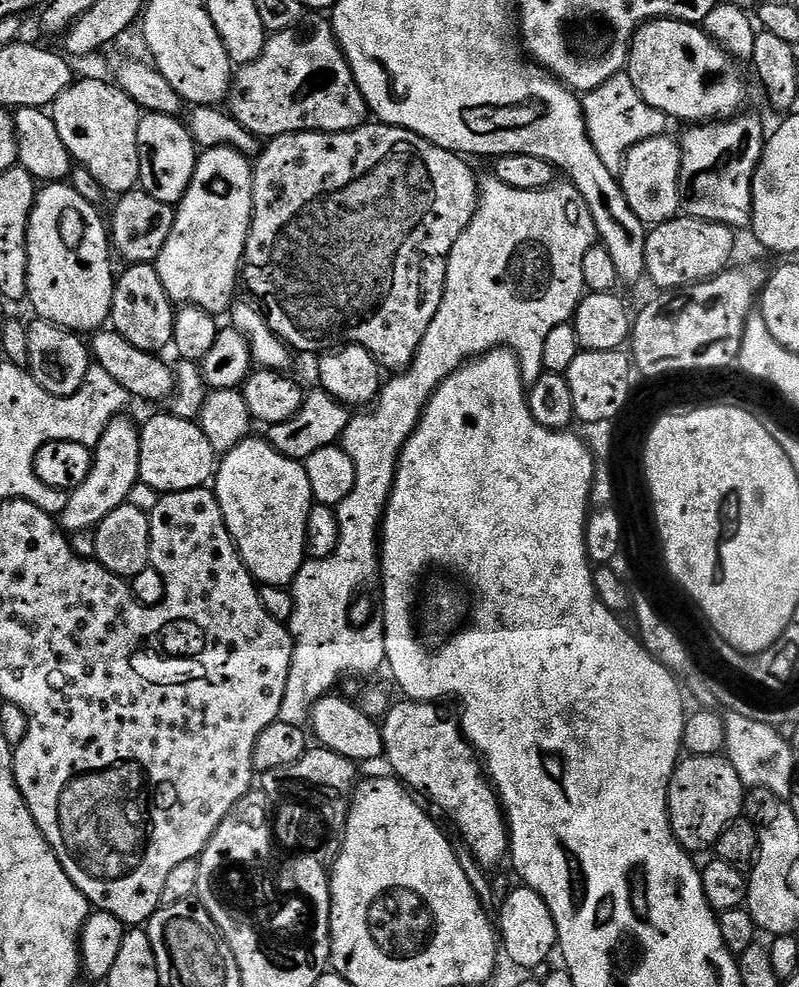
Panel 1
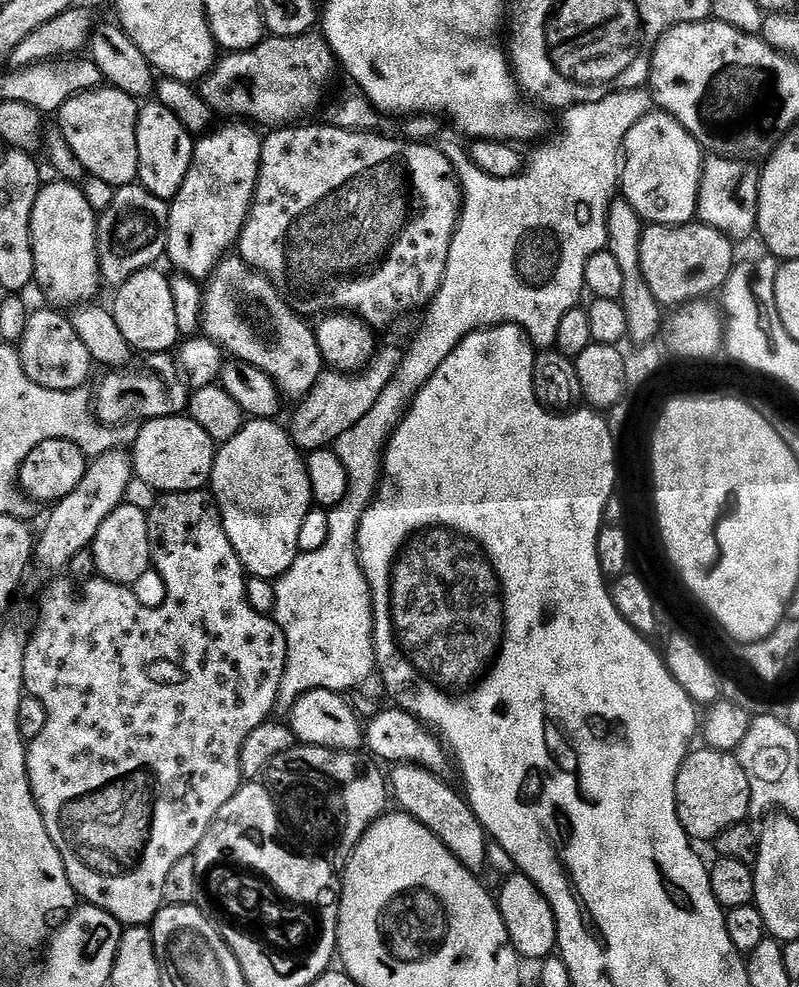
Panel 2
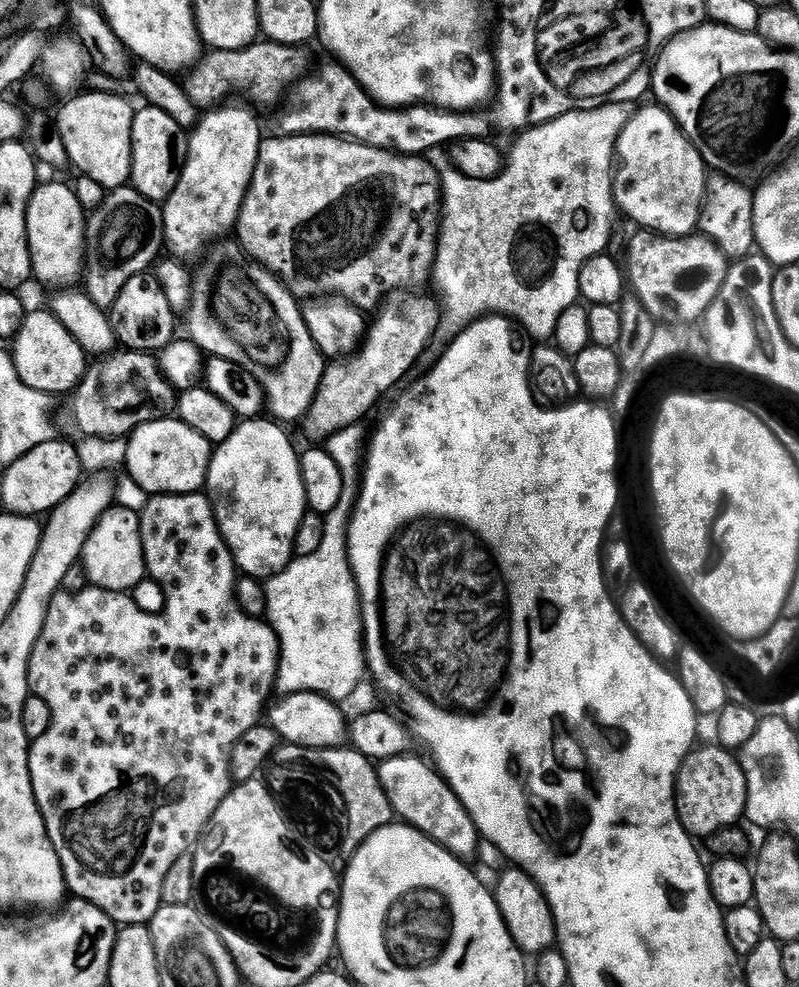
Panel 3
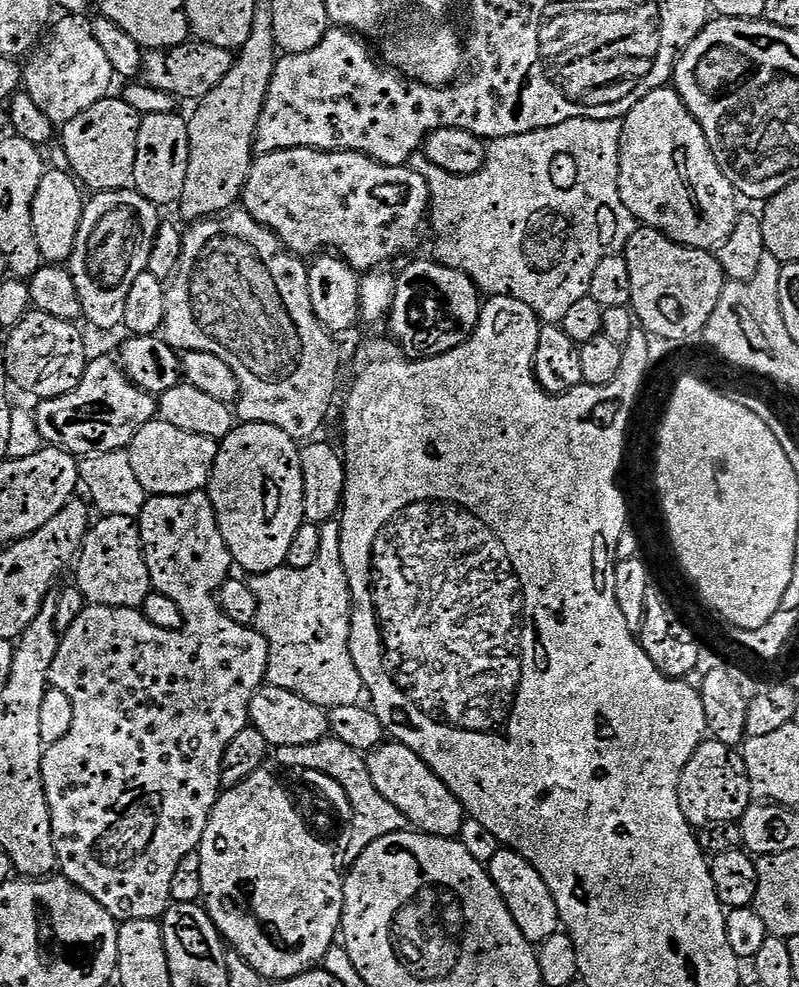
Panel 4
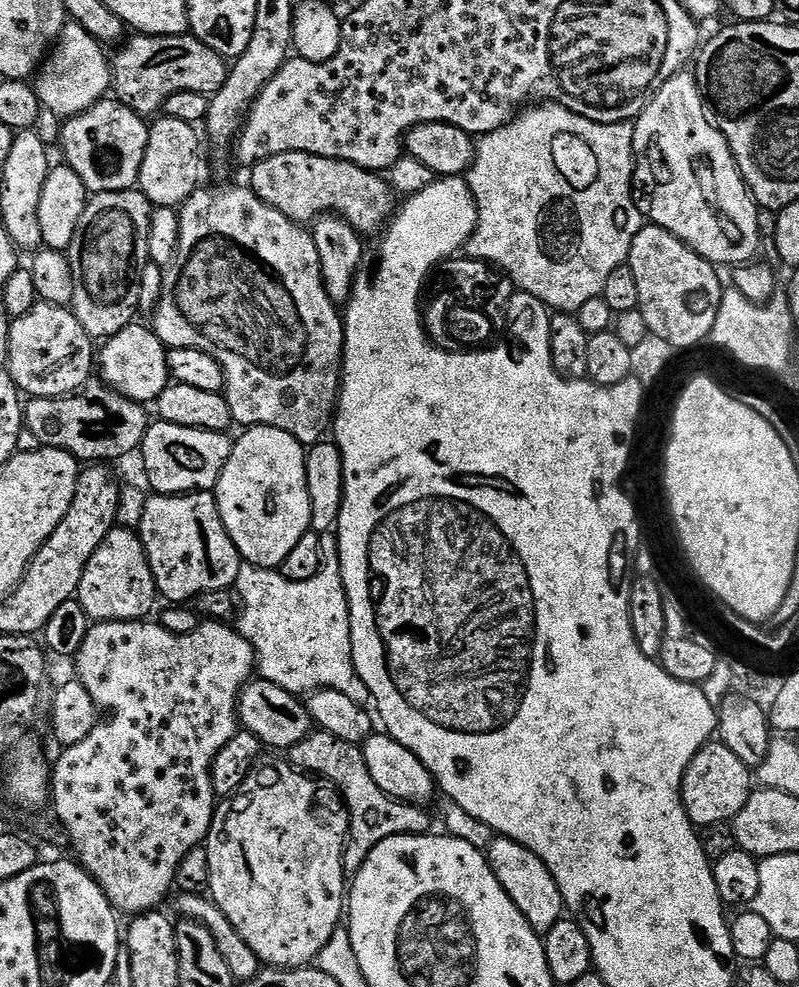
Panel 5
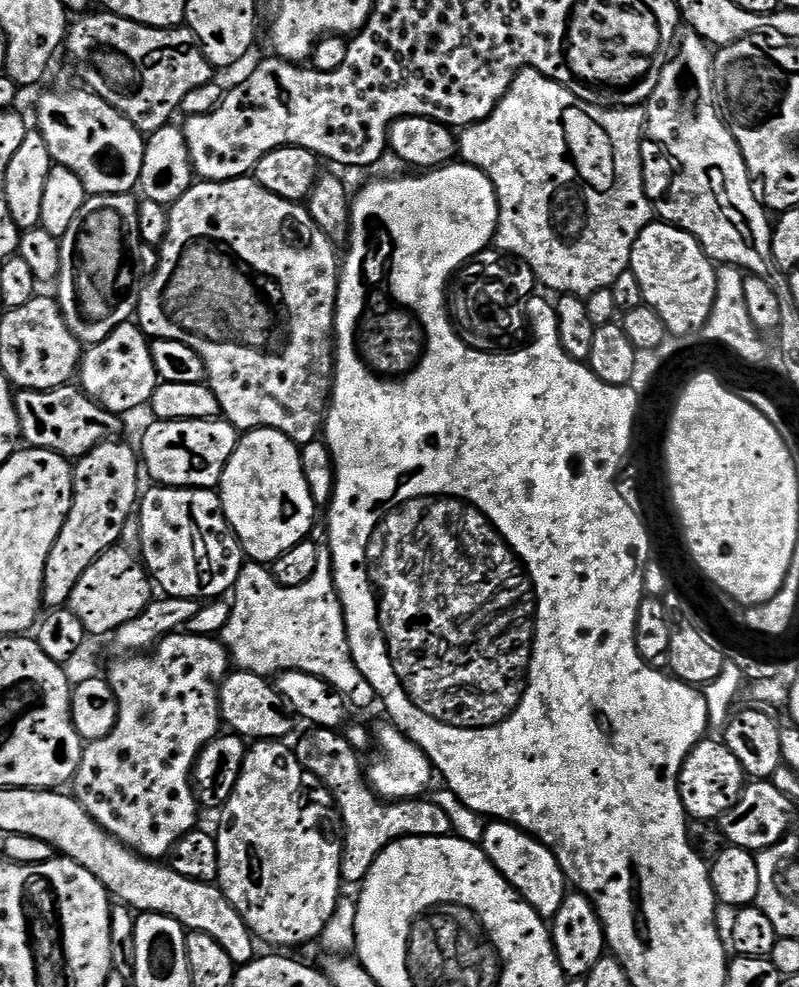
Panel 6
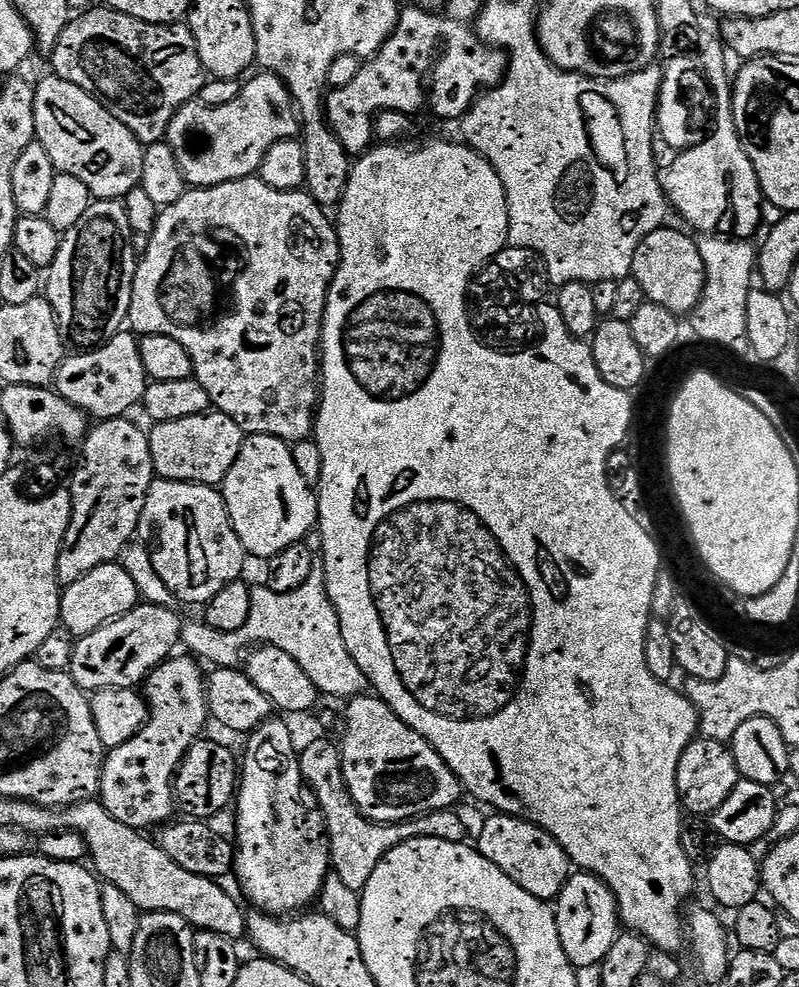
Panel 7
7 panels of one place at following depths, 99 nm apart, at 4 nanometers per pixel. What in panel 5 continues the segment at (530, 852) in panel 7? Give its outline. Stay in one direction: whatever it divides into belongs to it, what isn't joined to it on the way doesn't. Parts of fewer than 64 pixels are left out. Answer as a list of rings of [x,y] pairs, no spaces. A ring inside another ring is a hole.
[[[496,838],[489,845],[486,855],[502,890],[510,894],[510,902],[514,902],[518,910],[522,910],[522,918],[530,922],[534,931],[541,934],[549,932],[554,922],[565,919],[566,909],[562,890],[558,890],[558,882],[554,882],[550,870],[546,870],[546,862],[542,862],[538,854],[530,854],[526,846],[518,846],[518,842],[513,840]]]

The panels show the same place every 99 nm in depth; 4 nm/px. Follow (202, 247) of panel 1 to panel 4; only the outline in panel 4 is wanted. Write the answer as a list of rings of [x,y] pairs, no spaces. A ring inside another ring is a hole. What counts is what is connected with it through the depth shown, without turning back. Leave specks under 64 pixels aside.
[[[257,7],[250,38],[238,50],[238,59],[233,63],[230,74],[195,105],[196,113],[188,120],[190,166],[186,170],[184,192],[178,201],[178,209],[188,222],[219,218],[241,203],[252,169],[256,131],[277,59],[271,7]]]

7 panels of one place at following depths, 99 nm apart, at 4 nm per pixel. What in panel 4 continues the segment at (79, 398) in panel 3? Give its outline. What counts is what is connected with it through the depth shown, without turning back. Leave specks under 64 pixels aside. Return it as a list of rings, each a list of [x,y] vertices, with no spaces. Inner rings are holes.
[[[100,356],[97,360],[96,357],[89,359],[88,369],[84,372],[82,382],[74,390],[49,400],[40,400],[37,405],[37,408],[34,408],[34,419],[39,437],[41,435],[44,438],[43,443],[62,448],[77,458],[125,451],[138,434],[138,430],[142,430],[142,426],[146,426],[158,416],[157,397],[137,386],[120,364],[113,357],[111,360],[108,356]]]

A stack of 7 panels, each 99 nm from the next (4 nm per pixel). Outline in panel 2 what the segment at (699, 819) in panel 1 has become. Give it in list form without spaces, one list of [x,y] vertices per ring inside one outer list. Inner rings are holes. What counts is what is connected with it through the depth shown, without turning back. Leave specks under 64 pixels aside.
[[[700,746],[697,752],[689,751],[676,779],[676,809],[688,837],[696,842],[715,841],[722,830],[745,823],[749,819],[748,807],[753,804],[750,782],[746,770],[742,770],[739,755],[707,746]]]

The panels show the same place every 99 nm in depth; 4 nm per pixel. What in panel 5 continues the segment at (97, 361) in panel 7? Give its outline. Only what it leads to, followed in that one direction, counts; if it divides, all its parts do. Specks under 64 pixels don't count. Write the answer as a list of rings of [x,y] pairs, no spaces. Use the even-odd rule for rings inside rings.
[[[147,323],[127,324],[118,334],[103,341],[98,348],[98,376],[105,385],[118,394],[145,406],[151,405],[170,383],[168,375],[168,349],[156,337]]]

